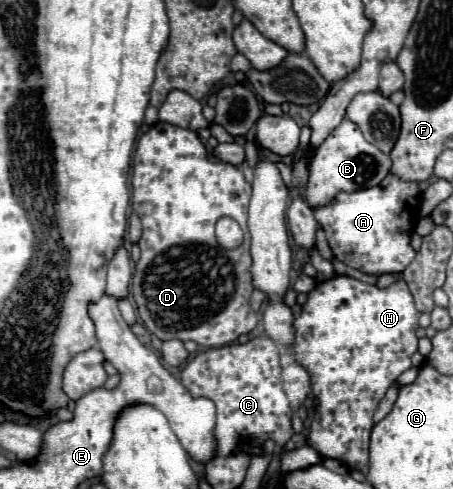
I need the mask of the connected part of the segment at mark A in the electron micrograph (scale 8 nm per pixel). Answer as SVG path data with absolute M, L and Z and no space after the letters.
M388 175L380 185L352 193L338 193L328 205L314 207L314 217L322 225L328 245L338 261L368 275L404 271L414 259L416 251L410 247L410 233L418 211L420 189L418 183L402 181Z

